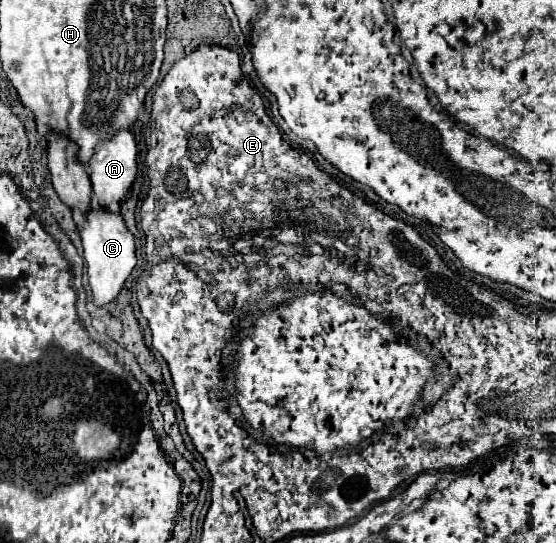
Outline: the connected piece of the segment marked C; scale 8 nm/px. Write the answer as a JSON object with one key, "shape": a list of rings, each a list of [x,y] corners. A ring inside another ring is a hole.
{"shape":[[[93,203],[89,215],[85,217],[85,225],[81,229],[81,239],[83,239],[83,247],[85,247],[83,257],[87,261],[87,273],[89,273],[89,285],[93,291],[93,303],[97,307],[105,307],[117,299],[127,277],[131,275],[133,267],[137,265],[133,235],[127,231],[119,213],[101,211],[101,207],[97,207]]]}

